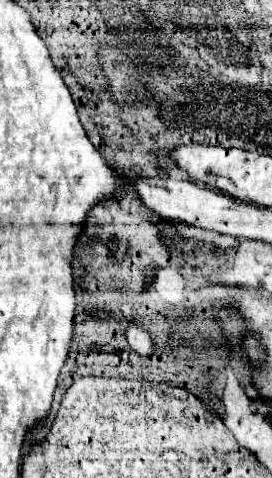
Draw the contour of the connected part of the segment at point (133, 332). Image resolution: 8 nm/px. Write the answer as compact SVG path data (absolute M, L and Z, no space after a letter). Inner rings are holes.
M127 322L127 330L125 330L125 338L129 342L129 346L141 356L141 358L151 358L153 350L151 350L151 334L141 326L141 324L133 324Z

